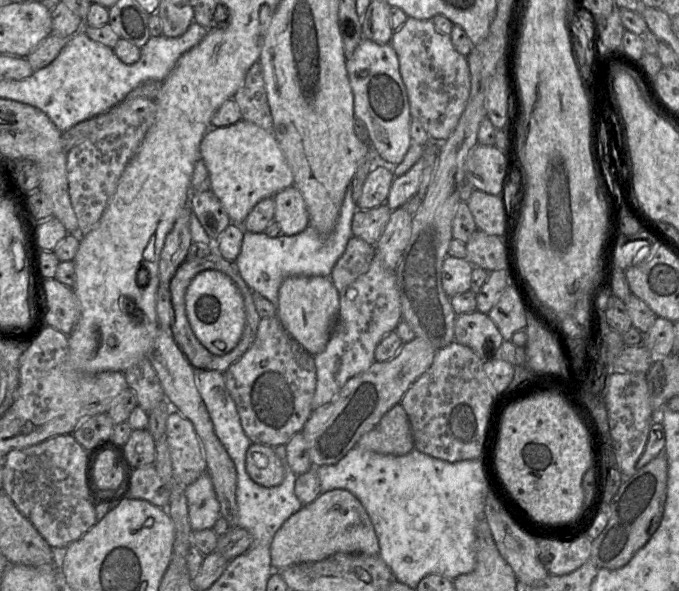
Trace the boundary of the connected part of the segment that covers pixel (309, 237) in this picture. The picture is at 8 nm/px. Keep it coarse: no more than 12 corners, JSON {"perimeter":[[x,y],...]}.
{"perimeter":[[348,185],[333,231],[244,232],[235,261],[253,292],[277,306],[282,282],[325,276],[353,237]]}

